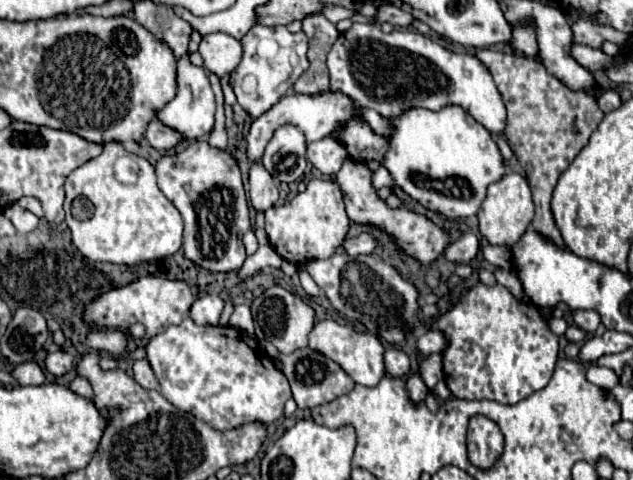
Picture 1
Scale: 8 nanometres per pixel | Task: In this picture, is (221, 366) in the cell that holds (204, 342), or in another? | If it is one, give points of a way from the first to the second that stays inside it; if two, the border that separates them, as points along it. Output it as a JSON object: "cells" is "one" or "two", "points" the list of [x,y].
{"cells":"one","points":[[212,354]]}

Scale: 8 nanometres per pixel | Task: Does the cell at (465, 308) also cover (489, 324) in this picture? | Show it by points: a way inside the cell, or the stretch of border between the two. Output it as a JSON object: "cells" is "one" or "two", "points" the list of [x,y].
{"cells":"one","points":[[480,312]]}

